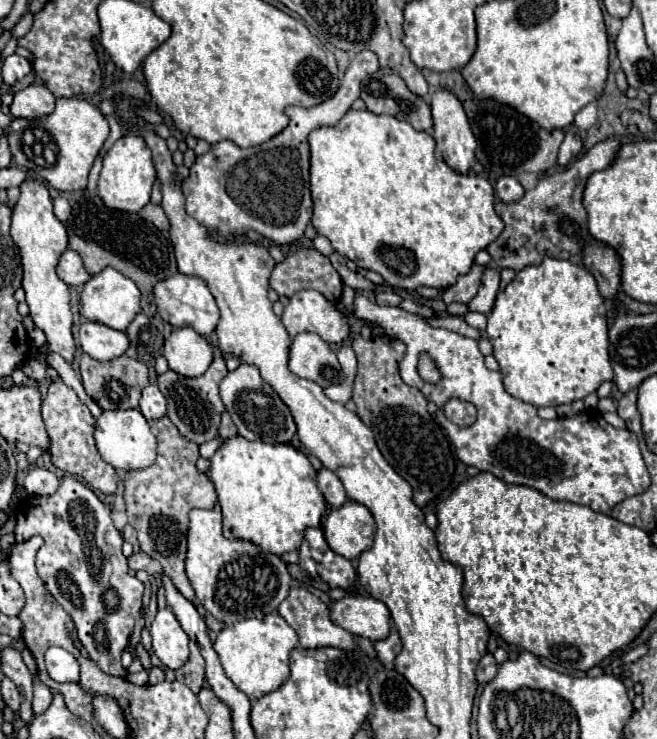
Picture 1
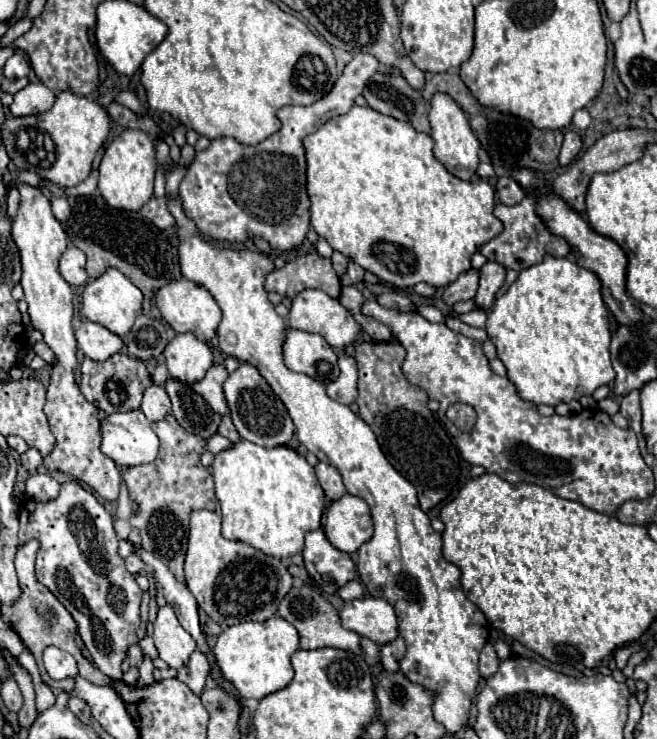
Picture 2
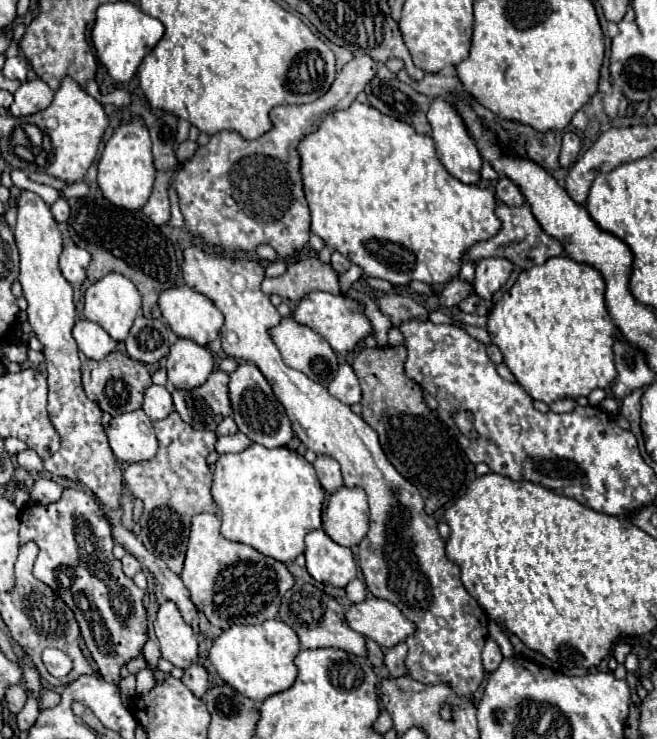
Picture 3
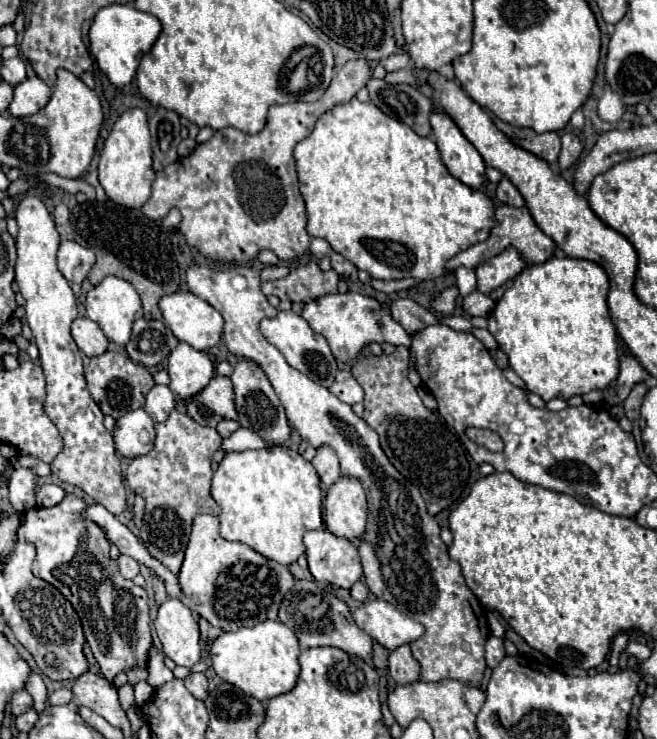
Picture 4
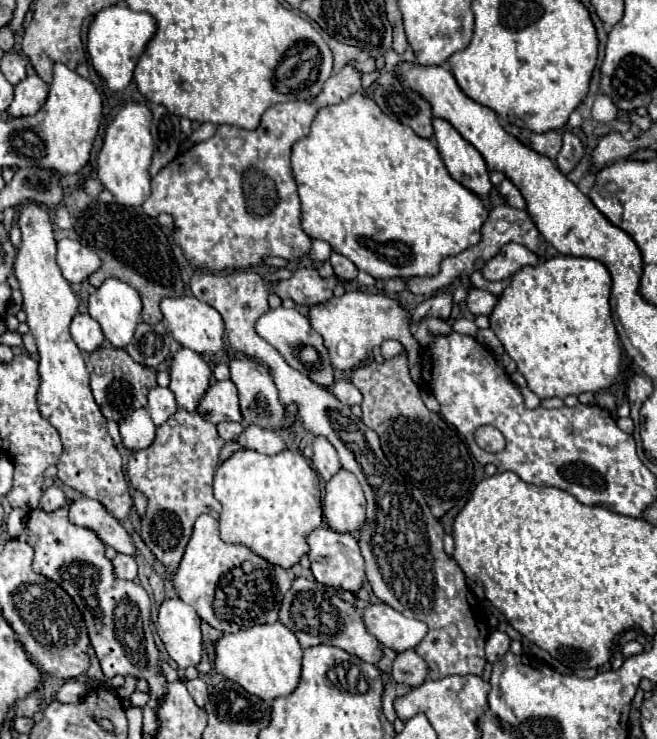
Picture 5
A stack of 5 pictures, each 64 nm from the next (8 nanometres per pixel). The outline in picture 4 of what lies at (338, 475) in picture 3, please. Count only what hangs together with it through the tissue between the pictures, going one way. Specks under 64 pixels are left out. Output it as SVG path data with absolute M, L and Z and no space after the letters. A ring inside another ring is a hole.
M322 446L316 450L316 458L312 460L312 466L316 468L324 488L330 488L332 484L336 484L340 480L340 464L338 464L338 458L336 454L332 452L332 448L328 446Z

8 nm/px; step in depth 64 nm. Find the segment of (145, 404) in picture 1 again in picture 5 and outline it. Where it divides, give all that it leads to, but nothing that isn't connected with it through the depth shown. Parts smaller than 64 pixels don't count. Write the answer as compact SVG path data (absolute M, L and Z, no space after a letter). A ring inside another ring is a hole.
M156 386L148 392L148 404L146 404L152 420L156 426L164 424L174 412L176 412L176 398L172 396L170 388Z

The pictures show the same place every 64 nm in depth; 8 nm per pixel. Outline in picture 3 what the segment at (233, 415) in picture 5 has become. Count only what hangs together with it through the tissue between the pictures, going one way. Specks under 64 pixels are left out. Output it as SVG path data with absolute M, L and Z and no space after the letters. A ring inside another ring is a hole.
M214 370L208 380L192 390L180 390L168 384L174 400L174 410L196 430L216 430L222 418L232 414L228 400L228 374Z

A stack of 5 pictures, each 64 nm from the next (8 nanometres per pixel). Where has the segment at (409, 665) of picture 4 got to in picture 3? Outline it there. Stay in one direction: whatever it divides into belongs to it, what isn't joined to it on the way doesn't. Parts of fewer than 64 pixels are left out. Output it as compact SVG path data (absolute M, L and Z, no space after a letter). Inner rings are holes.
M398 642L396 646L384 650L384 664L386 664L392 678L398 678L398 676L406 674L406 668L404 668L406 652L408 652L408 648L406 648L404 642Z

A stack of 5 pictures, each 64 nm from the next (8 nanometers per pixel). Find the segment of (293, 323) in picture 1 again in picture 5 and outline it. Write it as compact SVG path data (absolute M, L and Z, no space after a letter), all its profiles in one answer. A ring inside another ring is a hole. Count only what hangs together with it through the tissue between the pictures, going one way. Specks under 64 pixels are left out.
M354 290L340 298L332 296L330 300L312 306L308 320L310 326L324 338L334 368L348 372L360 364L360 360L364 360L374 346L380 346L384 340L398 340L408 350L412 380L420 380L420 344L408 332L408 312L398 300L392 300L384 294L366 294Z

